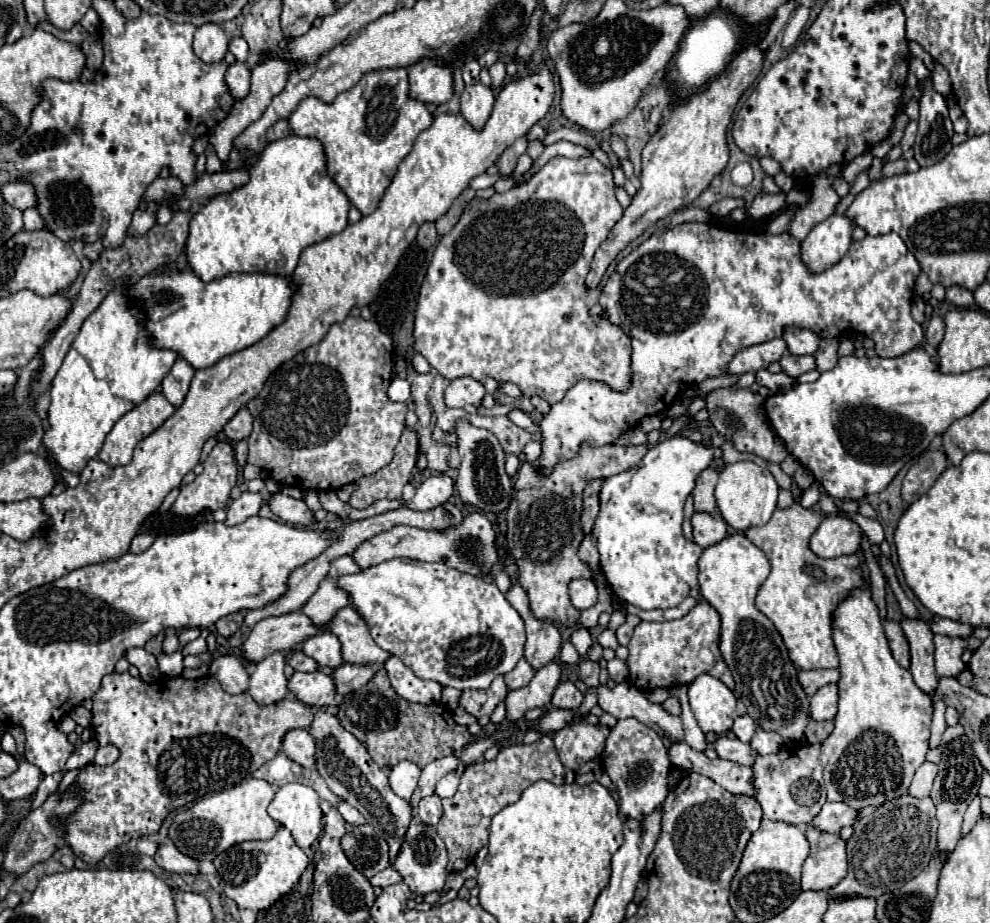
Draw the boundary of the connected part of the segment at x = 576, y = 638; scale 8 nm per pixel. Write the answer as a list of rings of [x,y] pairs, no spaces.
[[[578,627],[578,629],[574,629],[574,633],[572,633],[570,641],[574,643],[574,647],[578,649],[578,653],[580,653],[580,655],[586,655],[588,647],[592,645],[592,637],[590,637],[590,633],[588,633],[584,627]]]

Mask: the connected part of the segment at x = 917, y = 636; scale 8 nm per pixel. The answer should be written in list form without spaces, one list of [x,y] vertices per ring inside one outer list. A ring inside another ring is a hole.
[[[904,617],[900,621],[900,627],[910,643],[910,673],[914,677],[914,683],[922,691],[934,693],[938,685],[938,675],[934,671],[934,633],[924,621],[910,617]]]

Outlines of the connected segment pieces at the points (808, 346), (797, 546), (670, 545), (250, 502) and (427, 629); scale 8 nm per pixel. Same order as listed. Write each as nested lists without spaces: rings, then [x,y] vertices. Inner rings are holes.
[[[784,327],[782,339],[786,341],[788,351],[792,355],[814,353],[818,349],[818,341],[820,341],[820,337],[816,337],[816,333],[812,333],[810,329],[800,329],[800,327]]]
[[[794,481],[790,493],[794,495],[792,507],[784,511],[776,509],[766,525],[744,531],[746,539],[766,553],[772,567],[768,579],[758,589],[756,609],[776,625],[796,669],[832,669],[838,667],[838,655],[832,643],[832,611],[854,587],[864,585],[864,575],[856,555],[822,559],[812,553],[808,541],[824,515],[814,509],[804,509],[798,503],[800,489]]]
[[[670,437],[654,445],[638,463],[638,467],[624,473],[602,479],[600,487],[600,511],[594,521],[592,535],[600,553],[602,573],[612,589],[612,593],[628,605],[638,609],[668,609],[682,603],[690,589],[698,587],[698,567],[696,561],[702,555],[702,547],[688,541],[682,533],[684,521],[684,501],[694,489],[696,475],[706,469],[722,469],[720,449],[706,447],[702,443],[692,443],[686,437]]]
[[[244,491],[238,499],[234,499],[230,505],[228,505],[228,519],[226,519],[226,525],[238,525],[238,523],[244,523],[248,517],[252,515],[258,515],[262,505],[266,505],[268,499],[262,495],[262,493],[250,493],[250,491]]]
[[[390,559],[354,575],[338,577],[338,587],[350,595],[352,607],[368,623],[370,635],[384,651],[396,655],[418,677],[454,689],[486,689],[496,675],[512,671],[524,655],[524,623],[494,583],[452,569],[444,563]]]

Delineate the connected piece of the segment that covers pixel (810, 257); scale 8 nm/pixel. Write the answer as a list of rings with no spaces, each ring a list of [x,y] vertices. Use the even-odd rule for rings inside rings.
[[[830,215],[818,223],[802,241],[802,259],[810,271],[818,273],[838,263],[852,245],[854,221],[846,215]]]

